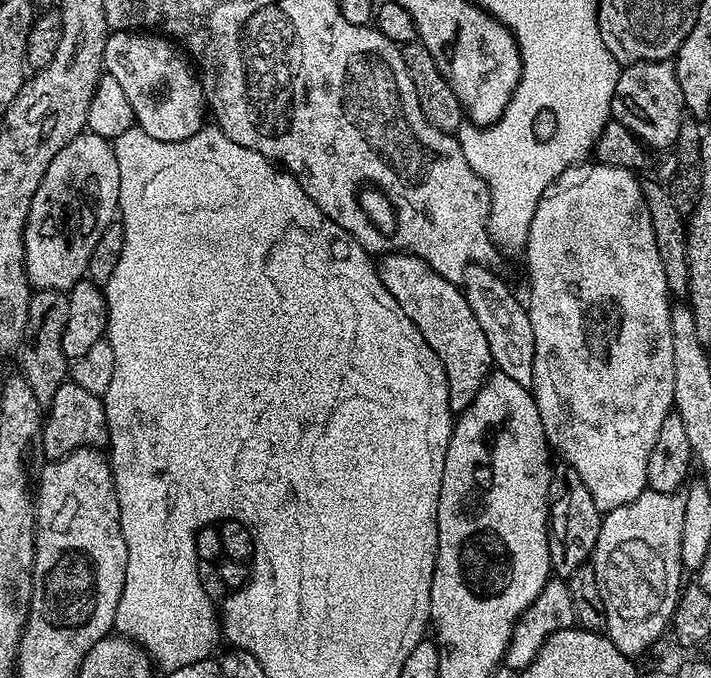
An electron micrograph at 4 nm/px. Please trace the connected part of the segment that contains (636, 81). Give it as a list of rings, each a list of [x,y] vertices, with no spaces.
[[[671,59],[643,60],[621,67],[618,86],[614,86],[611,119],[622,122],[649,149],[671,149],[686,119],[675,63]]]

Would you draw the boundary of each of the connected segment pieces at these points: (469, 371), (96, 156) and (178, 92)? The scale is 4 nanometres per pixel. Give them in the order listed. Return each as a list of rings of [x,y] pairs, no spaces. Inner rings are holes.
[[[392,250],[381,255],[378,271],[382,286],[394,294],[398,306],[406,310],[406,318],[418,326],[430,350],[438,354],[446,370],[449,410],[454,414],[464,412],[466,406],[474,402],[474,394],[482,390],[494,365],[490,342],[486,342],[486,334],[482,326],[478,326],[478,318],[474,318],[474,310],[470,310],[470,302],[461,285],[442,278],[442,274],[435,272],[425,260],[403,250]]]
[[[87,130],[74,137],[50,162],[24,227],[24,265],[33,289],[54,290],[67,293],[71,285],[87,273],[90,254],[102,234],[117,219],[120,206],[120,179],[116,149],[106,138]]]
[[[136,30],[113,31],[108,37],[104,51],[104,72],[118,78],[118,86],[126,90],[130,98],[130,106],[136,111],[136,124],[143,132],[159,140],[185,140],[195,134],[199,128],[205,127],[204,88],[200,85],[199,75],[191,67],[180,69],[178,57],[172,56],[169,60],[164,57],[171,54],[173,45],[163,42],[168,43],[156,34],[141,34]]]

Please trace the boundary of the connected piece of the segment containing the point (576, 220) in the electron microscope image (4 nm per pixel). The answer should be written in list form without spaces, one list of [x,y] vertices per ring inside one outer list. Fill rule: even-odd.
[[[581,162],[573,167],[567,168],[554,183],[547,188],[538,202],[538,210],[534,210],[534,222],[530,222],[530,234],[528,235],[528,246],[526,257],[528,256],[528,300],[526,307],[530,318],[530,330],[534,330],[534,366],[532,367],[532,386],[531,394],[536,400],[538,414],[542,418],[542,426],[546,430],[549,449],[563,463],[569,464],[574,470],[578,470],[578,478],[590,490],[590,498],[594,498],[594,506],[601,514],[610,510],[618,510],[618,506],[626,506],[634,502],[648,488],[646,478],[646,466],[650,462],[650,450],[654,450],[654,441],[658,438],[658,430],[662,430],[662,422],[666,422],[669,412],[674,408],[674,342],[672,341],[672,331],[670,330],[670,318],[672,317],[673,305],[668,304],[670,293],[666,282],[666,270],[662,270],[662,258],[658,258],[658,242],[654,242],[654,226],[650,222],[650,210],[646,206],[646,198],[640,189],[640,180],[637,173],[630,168],[615,168],[595,162]]]

